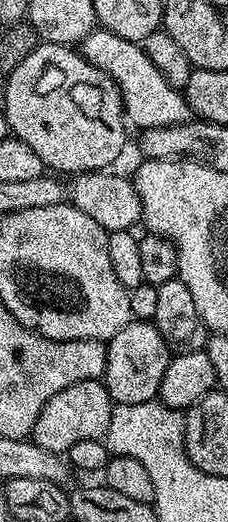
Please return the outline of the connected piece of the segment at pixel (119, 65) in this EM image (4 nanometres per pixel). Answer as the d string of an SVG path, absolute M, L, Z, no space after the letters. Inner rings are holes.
M93 29L85 39L81 39L78 50L90 65L102 69L116 82L120 96L124 102L124 113L129 124L136 129L145 127L165 127L189 122L188 102L184 99L181 88L170 85L162 73L158 73L154 61L146 57L143 46L134 41L126 41L126 37L118 37L118 33L110 33L103 29Z

